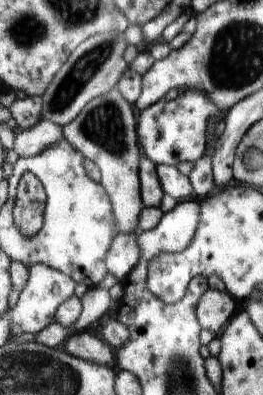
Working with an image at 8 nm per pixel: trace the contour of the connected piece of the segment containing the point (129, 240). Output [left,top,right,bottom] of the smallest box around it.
[107,231,143,283]

